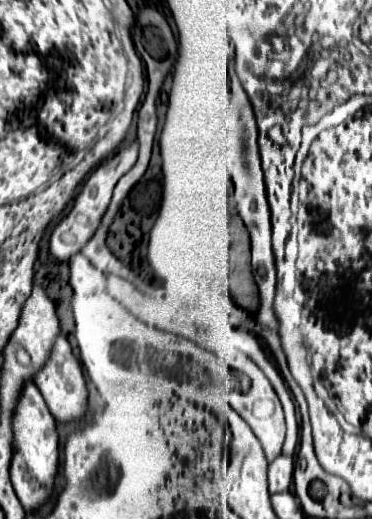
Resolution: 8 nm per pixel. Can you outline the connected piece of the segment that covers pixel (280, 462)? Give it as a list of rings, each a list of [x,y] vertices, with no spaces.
[[[279,455],[269,465],[269,493],[287,491],[293,479],[293,457]]]

